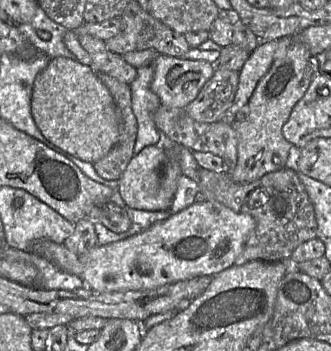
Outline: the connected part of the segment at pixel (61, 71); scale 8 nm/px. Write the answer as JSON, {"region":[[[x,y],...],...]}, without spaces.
{"region":[[[66,57],[51,58],[36,76],[31,95],[31,114],[47,140],[89,163],[107,155],[121,134],[121,116],[109,90],[91,67]]]}

